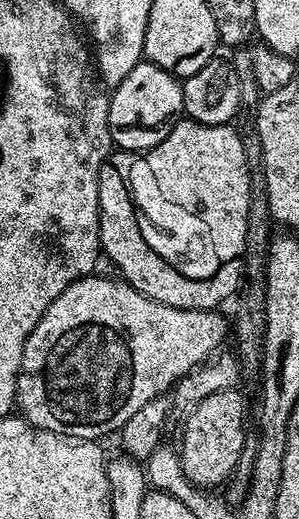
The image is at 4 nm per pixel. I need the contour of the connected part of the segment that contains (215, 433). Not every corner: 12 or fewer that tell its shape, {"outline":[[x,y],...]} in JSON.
{"outline":[[220,390],[184,419],[187,476],[221,488],[245,450],[245,398]]}

